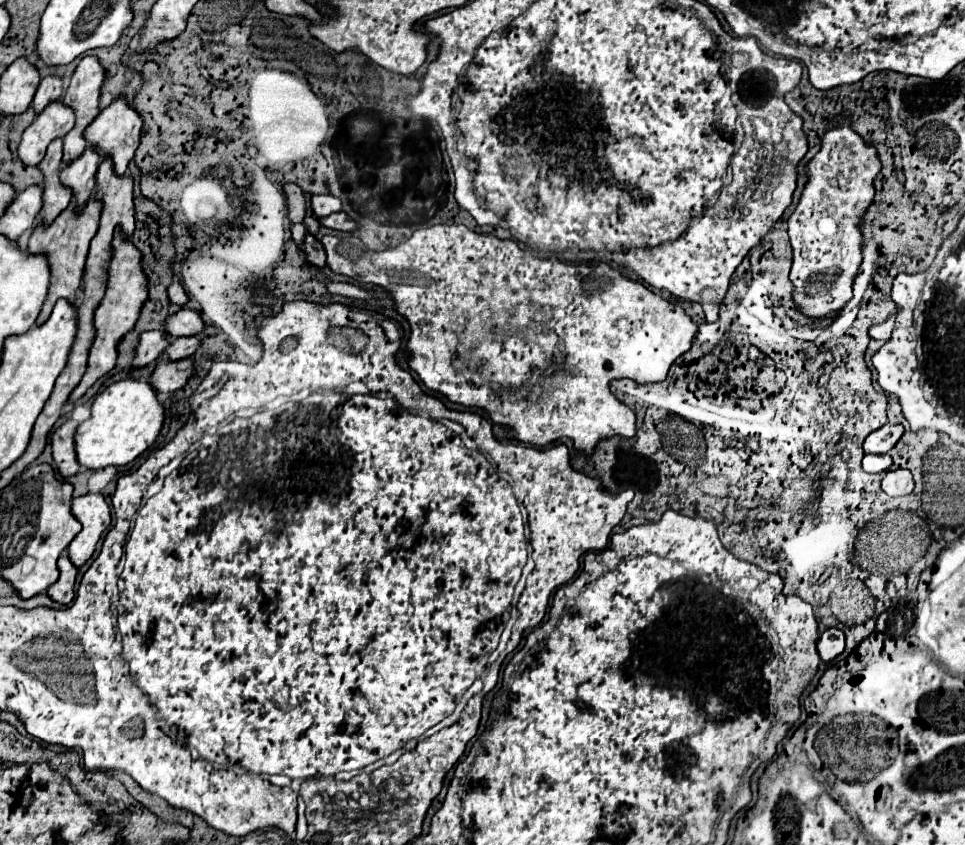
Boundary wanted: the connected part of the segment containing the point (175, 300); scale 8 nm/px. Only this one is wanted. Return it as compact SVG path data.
M172 282L170 286L168 286L168 300L172 302L172 304L178 304L178 306L186 306L186 302L188 302L188 294L184 292L184 288L182 288L182 284L180 282Z

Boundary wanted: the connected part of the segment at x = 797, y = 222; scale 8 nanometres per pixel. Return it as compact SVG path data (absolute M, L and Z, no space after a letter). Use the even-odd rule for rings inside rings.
M834 118L832 124L836 128L830 128L824 136L822 136L822 150L810 160L808 164L808 184L804 188L804 194L800 198L800 204L798 208L794 210L794 214L788 218L788 234L790 234L790 242L792 242L792 250L794 250L794 264L792 264L792 270L790 270L790 282L794 284L794 292L792 292L792 298L794 298L794 304L796 304L796 310L806 316L806 318L822 318L830 312L836 312L840 310L850 298L852 298L852 282L858 274L858 268L860 268L860 262L862 262L862 234L860 234L860 218L864 214L864 210L872 204L874 200L874 178L876 174L880 172L880 160L878 160L878 154L876 154L876 148L872 148L870 144L866 144L856 132L852 132L850 128L850 118Z

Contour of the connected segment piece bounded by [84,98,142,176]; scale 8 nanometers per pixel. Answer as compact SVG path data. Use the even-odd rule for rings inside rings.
M118 98L94 118L94 122L88 126L88 130L84 130L84 140L88 142L88 146L94 146L102 158L110 158L114 162L116 176L124 176L128 162L134 158L134 152L138 148L140 130L142 130L142 118L138 116L138 112L134 108L130 108L124 98Z

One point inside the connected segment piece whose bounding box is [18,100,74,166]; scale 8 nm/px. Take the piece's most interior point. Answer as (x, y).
(55, 122)

